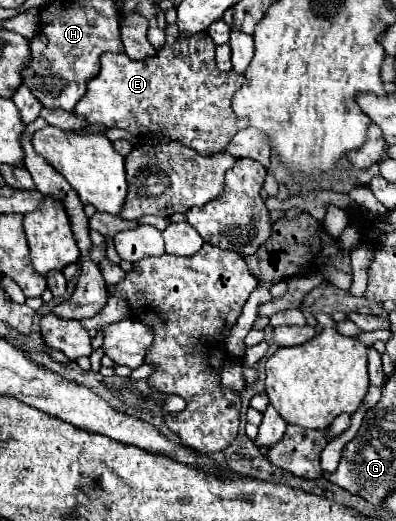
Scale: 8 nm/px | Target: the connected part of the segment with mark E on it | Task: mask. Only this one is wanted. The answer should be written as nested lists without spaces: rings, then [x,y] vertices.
[[[166,24],[166,44],[156,52],[152,58],[144,60],[130,60],[124,52],[120,54],[102,54],[102,70],[98,72],[96,78],[88,82],[86,94],[80,98],[76,104],[74,112],[78,116],[86,116],[90,124],[104,124],[108,128],[122,128],[128,130],[134,136],[144,136],[144,134],[164,134],[174,138],[176,142],[196,150],[198,154],[210,154],[210,152],[220,152],[224,146],[232,140],[232,136],[248,128],[248,122],[234,114],[232,110],[232,96],[240,90],[244,76],[236,74],[234,70],[230,72],[220,72],[214,62],[214,42],[208,38],[206,32],[194,34],[194,36],[182,36],[176,28],[176,24]]]

